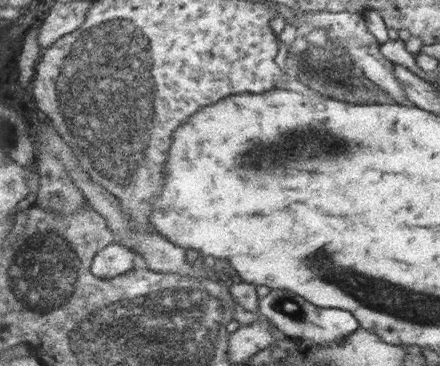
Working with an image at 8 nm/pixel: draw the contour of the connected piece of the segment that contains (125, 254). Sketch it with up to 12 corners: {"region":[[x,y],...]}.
{"region":[[117,241],[94,258],[98,278],[137,268],[138,254]]}

